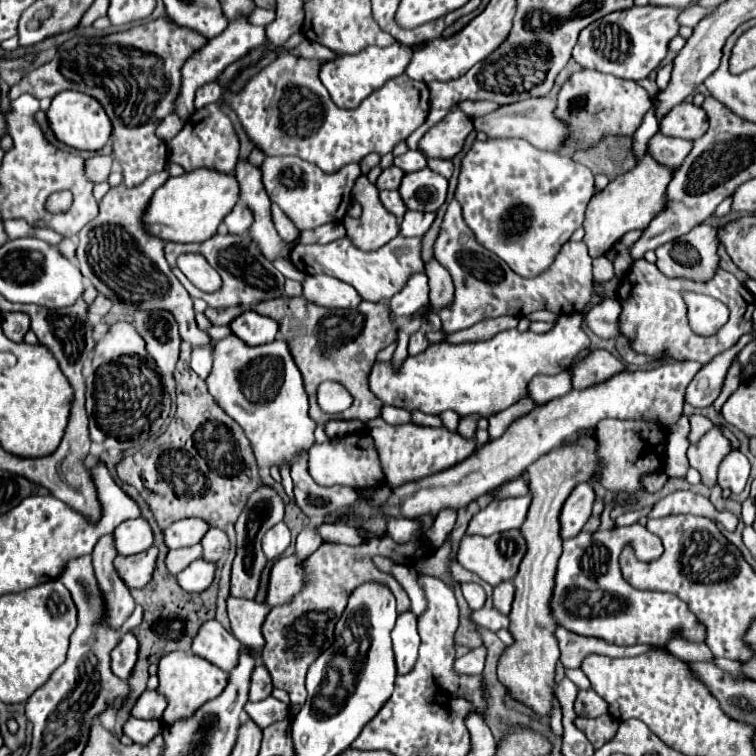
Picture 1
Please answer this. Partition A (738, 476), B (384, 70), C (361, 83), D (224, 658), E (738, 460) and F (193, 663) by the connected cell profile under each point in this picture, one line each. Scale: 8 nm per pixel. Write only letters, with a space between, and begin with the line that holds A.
A E
B C
D
F

